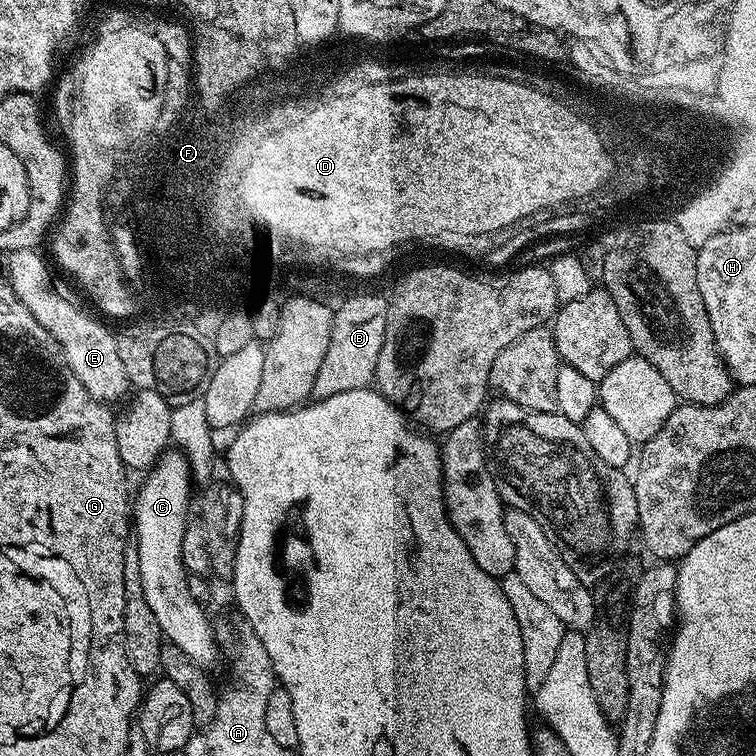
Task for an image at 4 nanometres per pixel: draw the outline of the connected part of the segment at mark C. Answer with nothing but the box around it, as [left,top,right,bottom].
[134,450,218,669]

